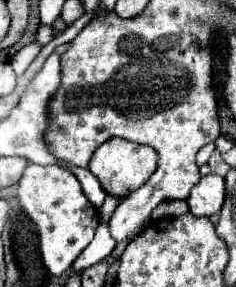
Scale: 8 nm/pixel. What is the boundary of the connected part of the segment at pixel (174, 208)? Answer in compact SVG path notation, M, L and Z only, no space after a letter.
M164 201L152 211L152 219L164 219L164 217L178 217L188 211L186 201Z

